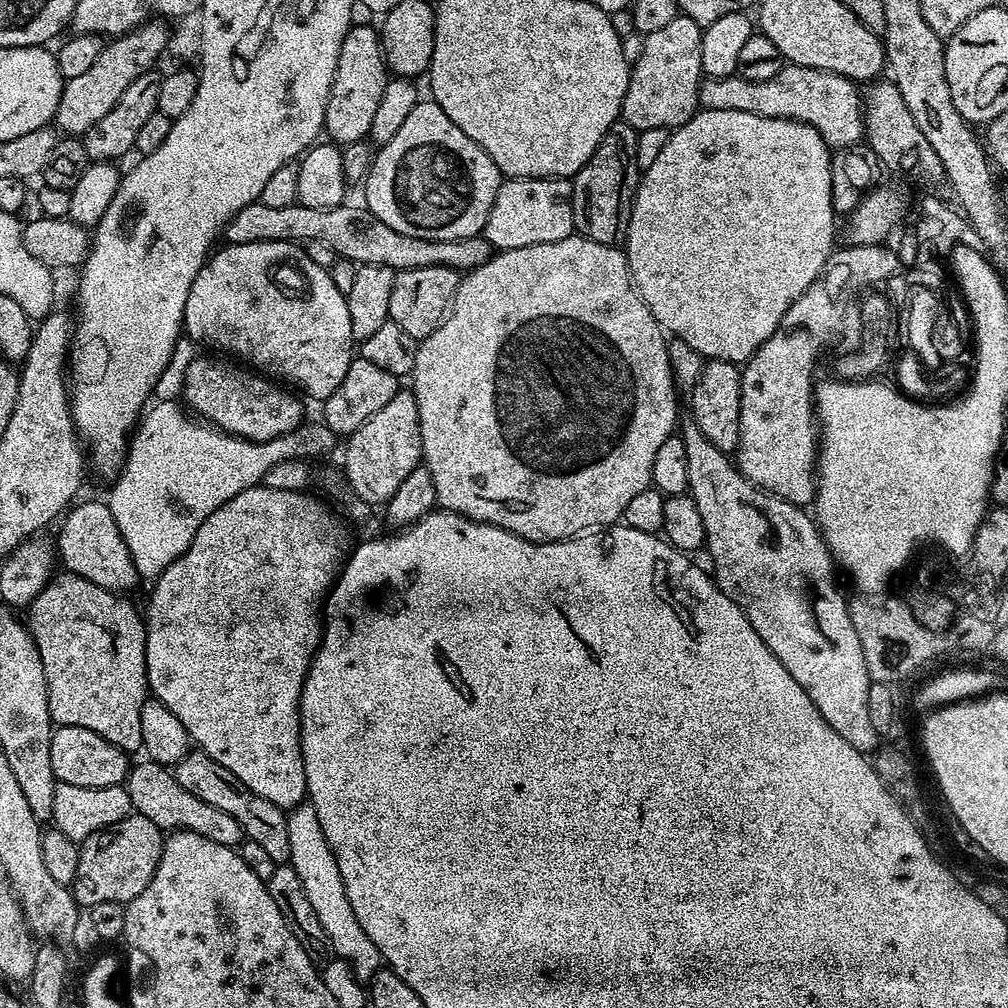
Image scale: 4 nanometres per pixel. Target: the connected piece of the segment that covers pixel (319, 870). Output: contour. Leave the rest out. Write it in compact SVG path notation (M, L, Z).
M307 802L291 809L287 813L290 834L290 856L288 863L294 870L298 870L298 878L302 878L302 887L316 915L322 930L326 930L328 947L339 959L347 962L352 967L354 974L362 982L382 968L380 951L366 930L362 930L354 909L350 906L350 898L346 898L346 886L342 882L342 874L338 870L338 858L334 858L334 850L330 850L330 842L326 842L326 834L322 834L320 816L314 806Z

